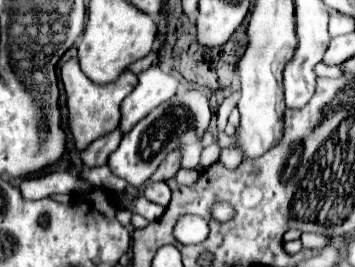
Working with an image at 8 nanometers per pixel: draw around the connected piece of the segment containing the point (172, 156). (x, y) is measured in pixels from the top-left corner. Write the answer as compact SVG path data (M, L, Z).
M170 152L168 154L168 158L160 164L160 168L152 174L152 178L148 180L148 184L154 184L154 182L166 182L166 180L170 180L176 172L178 172L178 168L180 168L180 154L178 152Z

